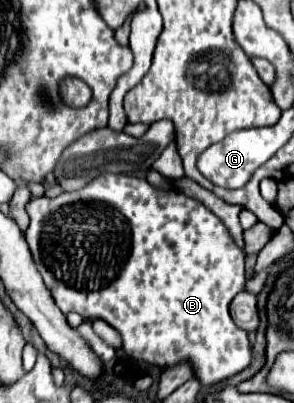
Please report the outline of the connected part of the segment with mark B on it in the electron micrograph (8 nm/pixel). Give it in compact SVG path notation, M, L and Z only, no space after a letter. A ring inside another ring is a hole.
M105 173L97 179L93 179L89 185L85 185L81 191L63 193L63 195L53 197L53 199L51 197L33 197L27 203L27 213L31 217L29 229L25 231L27 245L31 249L37 271L41 273L41 277L43 277L47 289L51 291L53 299L57 297L57 307L63 313L77 311L83 319L103 319L103 321L107 321L113 329L117 329L121 333L125 353L133 359L155 363L159 367L173 365L175 361L181 361L181 359L191 359L195 375L201 379L201 385L205 385L205 387L213 387L213 385L241 373L243 369L247 369L251 365L251 345L249 345L249 339L247 339L247 331L239 329L229 315L231 299L237 293L241 293L245 289L245 283L247 283L245 267L243 267L245 255L233 243L225 225L201 201L179 193L175 187L159 189L159 187L153 187L147 179L139 179L139 177L131 177L131 175Z

